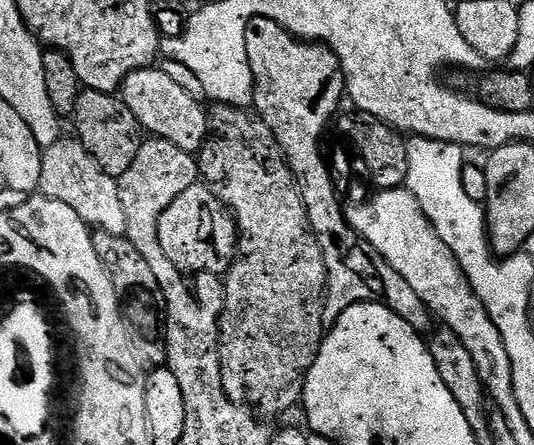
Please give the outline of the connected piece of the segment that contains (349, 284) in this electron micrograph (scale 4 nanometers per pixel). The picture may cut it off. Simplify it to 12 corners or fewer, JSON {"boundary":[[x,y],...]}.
{"boundary":[[271,16],[244,34],[252,108],[272,130],[324,254],[329,330],[384,302],[432,313],[350,225],[318,139],[339,115],[338,55]]}

